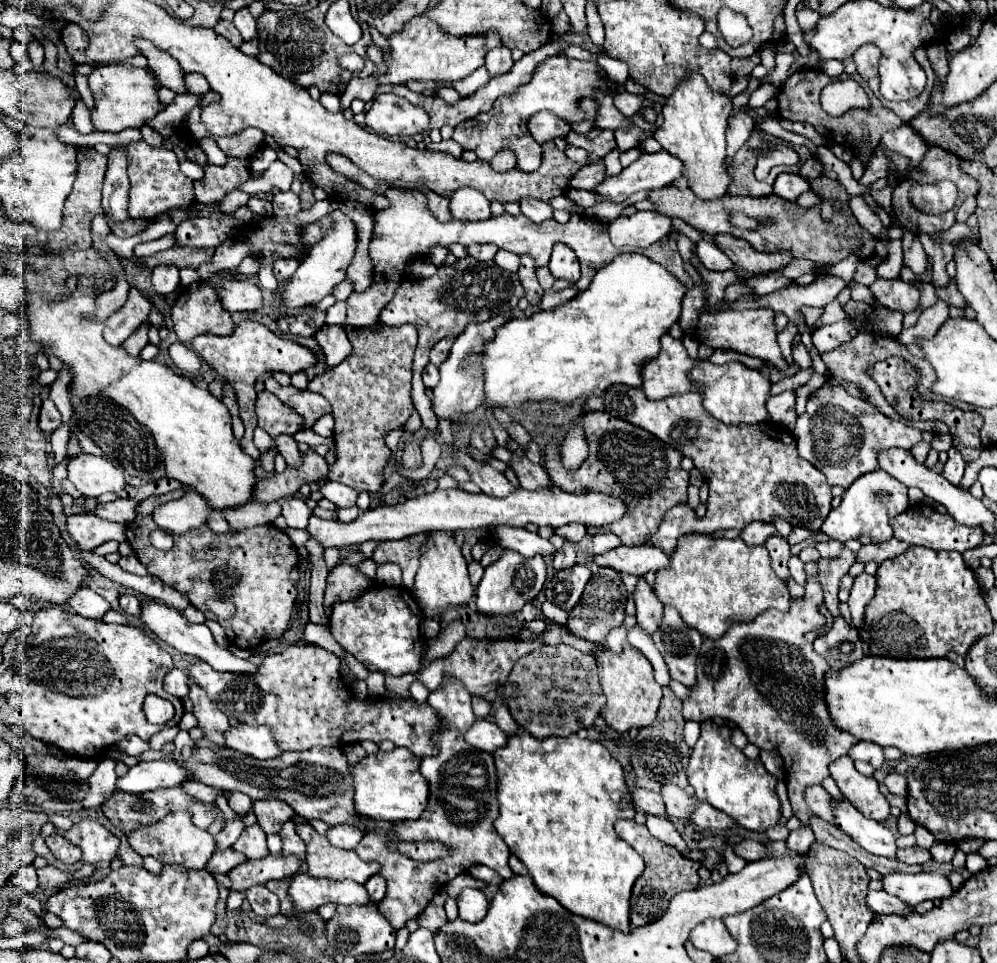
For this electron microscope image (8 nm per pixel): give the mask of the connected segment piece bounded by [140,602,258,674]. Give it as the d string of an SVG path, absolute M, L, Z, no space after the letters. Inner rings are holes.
M144 602L144 608L142 608L142 614L140 614L142 622L160 638L164 640L166 644L170 644L172 648L184 652L184 654L190 654L190 656L196 656L198 660L204 660L208 662L214 670L220 670L220 672L238 672L238 674L252 674L256 672L256 664L252 664L250 660L244 660L244 658L238 658L230 646L218 646L214 636L210 634L208 626L206 624L192 624L188 622L182 612L176 612L176 608L168 608L160 602Z

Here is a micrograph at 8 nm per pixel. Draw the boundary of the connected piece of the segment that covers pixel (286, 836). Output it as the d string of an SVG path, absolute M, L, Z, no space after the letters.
M288 820L288 824L282 826L282 852L284 854L298 854L300 858L304 858L304 850L306 850L306 844L304 840L300 840L300 836L296 834L296 824L294 820Z

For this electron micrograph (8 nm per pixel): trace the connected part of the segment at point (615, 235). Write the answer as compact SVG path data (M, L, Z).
M636 212L634 216L620 216L610 222L608 234L616 248L646 248L672 230L672 220L656 212Z

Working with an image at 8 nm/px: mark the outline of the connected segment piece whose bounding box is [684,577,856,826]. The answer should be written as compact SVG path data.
M810 578L807 585L813 586L813 590L807 587L806 596L802 600L792 600L788 612L768 610L748 624L732 624L720 640L704 640L698 654L696 688L692 688L692 696L684 700L686 720L704 722L715 717L726 718L748 736L748 742L756 744L760 750L774 750L782 756L786 764L786 784L794 816L800 818L806 826L810 824L814 812L804 800L804 790L812 784L822 784L822 780L830 776L830 762L844 756L856 742L854 736L834 726L824 694L824 678L830 670L828 662L816 656L812 644L804 640L804 632L820 628L826 622L826 618L818 614L818 605L823 602L823 591L818 579Z

